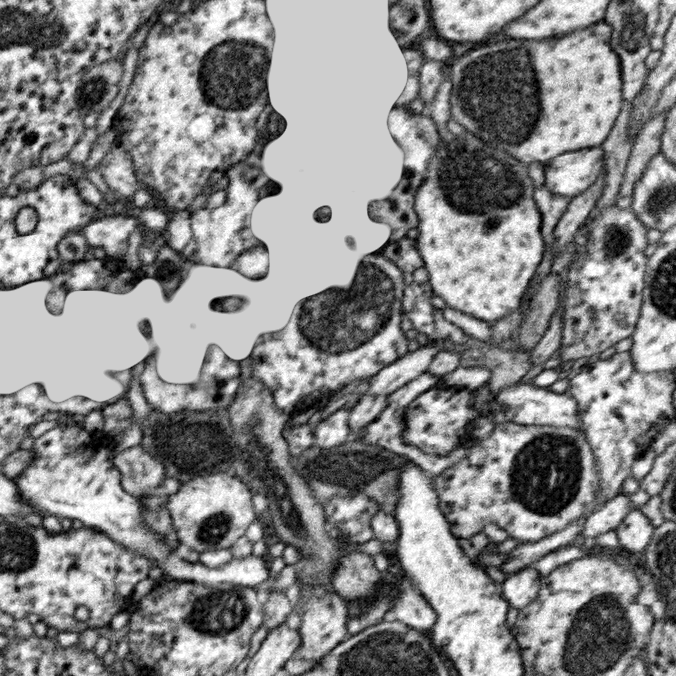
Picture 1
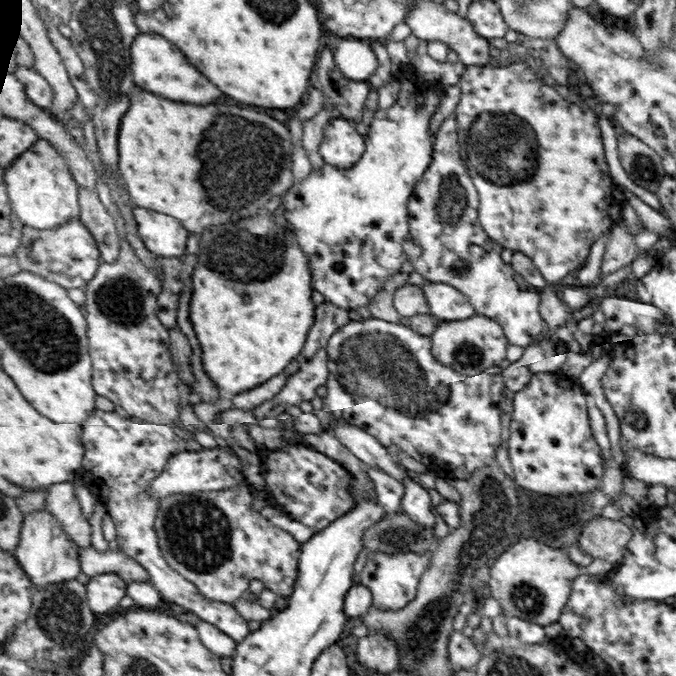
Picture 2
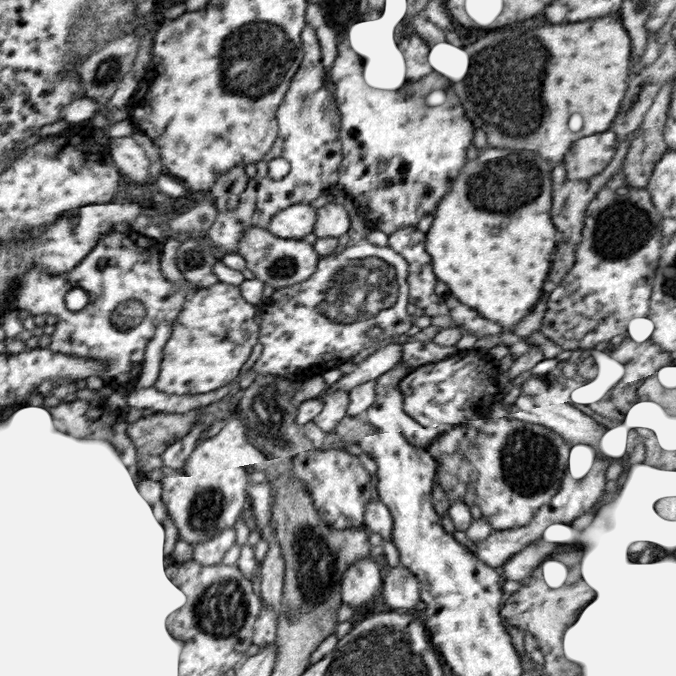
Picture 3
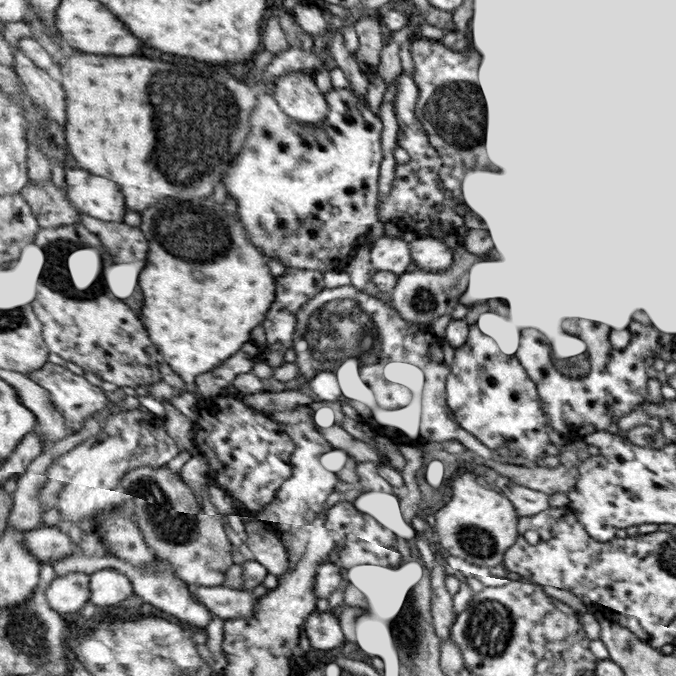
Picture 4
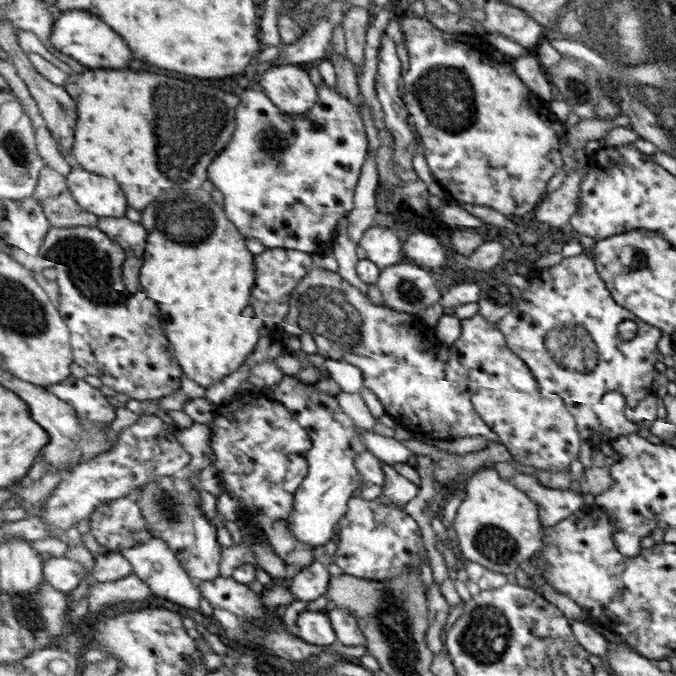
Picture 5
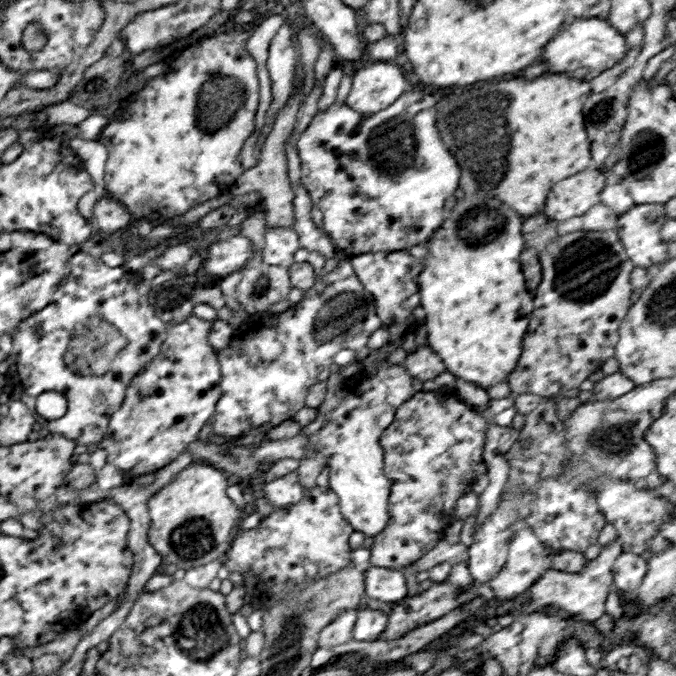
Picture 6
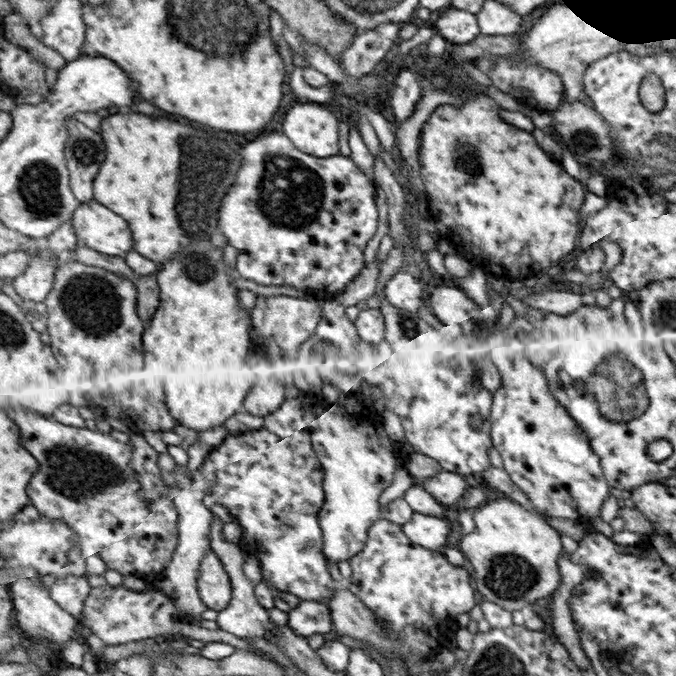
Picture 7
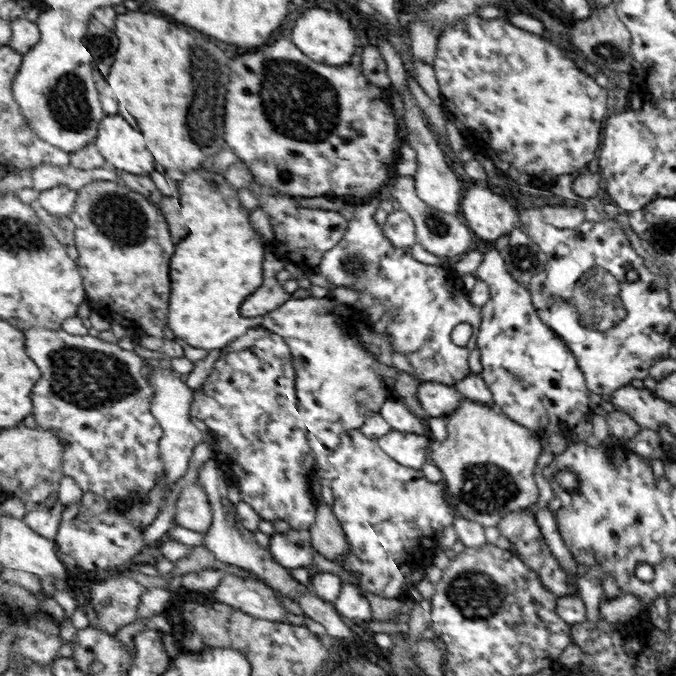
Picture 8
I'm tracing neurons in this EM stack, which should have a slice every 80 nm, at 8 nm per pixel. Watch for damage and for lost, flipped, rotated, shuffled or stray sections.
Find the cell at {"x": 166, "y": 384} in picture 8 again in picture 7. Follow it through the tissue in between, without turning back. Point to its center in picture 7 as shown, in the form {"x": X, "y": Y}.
{"x": 180, "y": 580}

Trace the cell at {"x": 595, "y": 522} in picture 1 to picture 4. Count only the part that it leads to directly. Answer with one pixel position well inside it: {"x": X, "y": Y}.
{"x": 48, "y": 545}

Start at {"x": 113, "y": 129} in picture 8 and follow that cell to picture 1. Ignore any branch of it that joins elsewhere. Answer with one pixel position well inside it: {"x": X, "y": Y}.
{"x": 566, "y": 175}

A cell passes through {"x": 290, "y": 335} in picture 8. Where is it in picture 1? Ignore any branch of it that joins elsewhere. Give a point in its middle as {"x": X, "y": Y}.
{"x": 469, "y": 628}

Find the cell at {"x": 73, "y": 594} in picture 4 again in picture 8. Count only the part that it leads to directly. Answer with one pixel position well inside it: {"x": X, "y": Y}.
{"x": 45, "y": 520}

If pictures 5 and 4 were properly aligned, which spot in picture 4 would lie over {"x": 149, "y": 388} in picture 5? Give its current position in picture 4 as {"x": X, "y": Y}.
{"x": 127, "y": 378}

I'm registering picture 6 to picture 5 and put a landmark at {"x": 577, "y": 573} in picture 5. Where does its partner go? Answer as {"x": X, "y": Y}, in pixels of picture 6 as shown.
{"x": 110, "y": 570}

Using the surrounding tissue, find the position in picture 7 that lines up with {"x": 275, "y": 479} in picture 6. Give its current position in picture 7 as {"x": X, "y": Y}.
{"x": 431, "y": 515}

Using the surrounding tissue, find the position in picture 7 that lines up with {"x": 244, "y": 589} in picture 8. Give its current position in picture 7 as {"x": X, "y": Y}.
{"x": 256, "y": 658}

